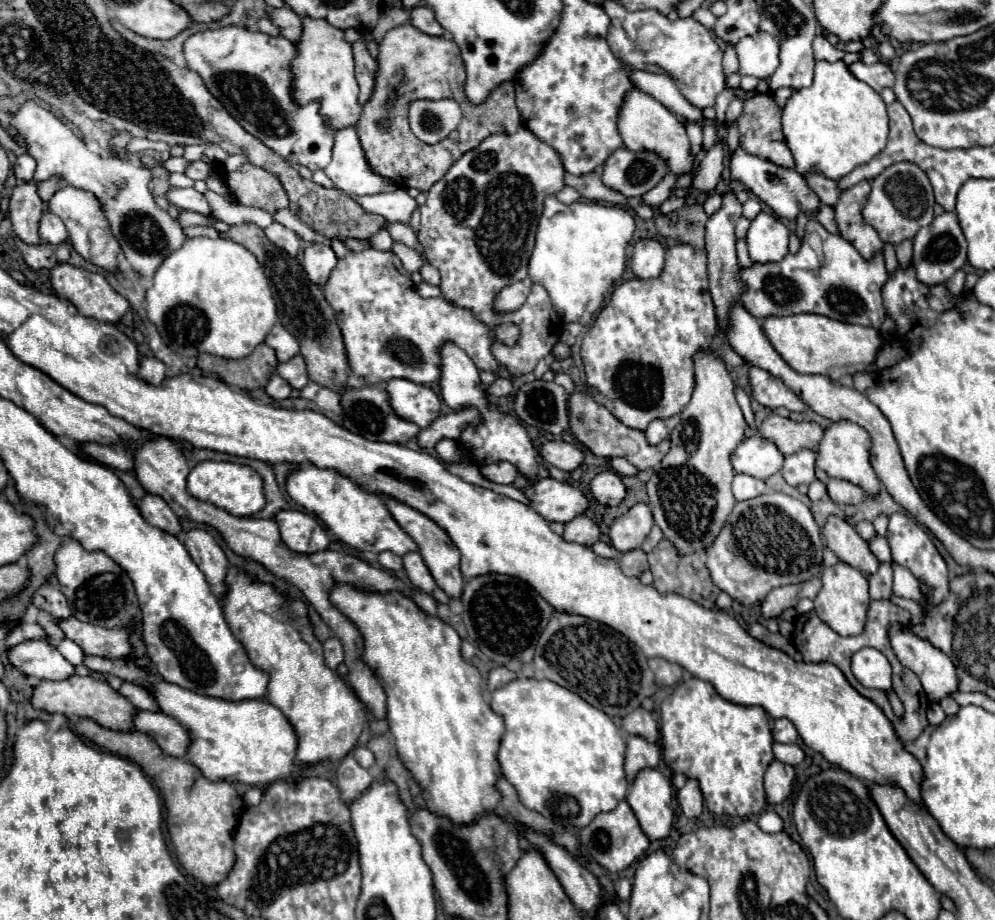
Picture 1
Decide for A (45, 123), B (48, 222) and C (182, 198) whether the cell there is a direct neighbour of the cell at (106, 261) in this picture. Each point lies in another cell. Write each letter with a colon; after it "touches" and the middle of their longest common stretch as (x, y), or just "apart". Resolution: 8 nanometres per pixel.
A: touches (99, 207)
B: touches (61, 221)
C: apart

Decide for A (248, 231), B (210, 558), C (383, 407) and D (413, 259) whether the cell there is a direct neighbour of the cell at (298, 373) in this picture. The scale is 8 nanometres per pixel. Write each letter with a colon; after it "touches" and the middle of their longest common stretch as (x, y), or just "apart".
A: touches (306, 366)
B: apart
C: apart
D: apart

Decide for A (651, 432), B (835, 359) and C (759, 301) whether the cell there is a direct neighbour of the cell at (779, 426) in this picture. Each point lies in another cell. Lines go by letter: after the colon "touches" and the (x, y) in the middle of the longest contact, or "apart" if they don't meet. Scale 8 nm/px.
A: apart
B: apart
C: apart

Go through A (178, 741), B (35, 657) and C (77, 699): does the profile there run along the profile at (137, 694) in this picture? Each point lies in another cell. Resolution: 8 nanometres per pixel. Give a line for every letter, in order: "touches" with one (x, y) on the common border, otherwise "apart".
A: touches (149, 710)
B: apart
C: touches (128, 700)

